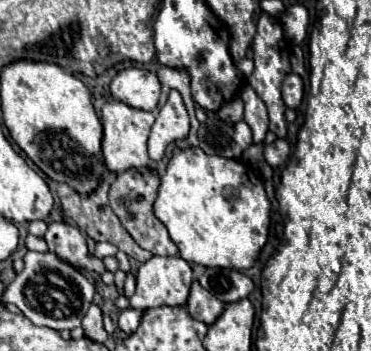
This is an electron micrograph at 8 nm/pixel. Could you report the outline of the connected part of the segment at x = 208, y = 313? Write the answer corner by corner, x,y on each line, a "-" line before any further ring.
195,280
187,298
187,308
195,320
213,324
221,316
225,304
219,302
211,292
203,290
203,286
199,286
199,282

